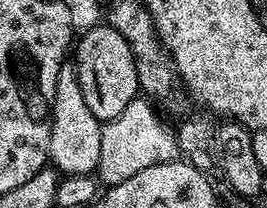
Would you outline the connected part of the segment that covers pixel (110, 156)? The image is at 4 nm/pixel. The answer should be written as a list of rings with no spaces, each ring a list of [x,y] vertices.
[[[139,96],[129,102],[120,117],[103,123],[100,134],[100,160],[96,176],[105,186],[111,187],[123,183],[130,176],[150,168],[153,164],[177,161],[180,153],[177,135],[160,122],[153,108],[153,103]]]

